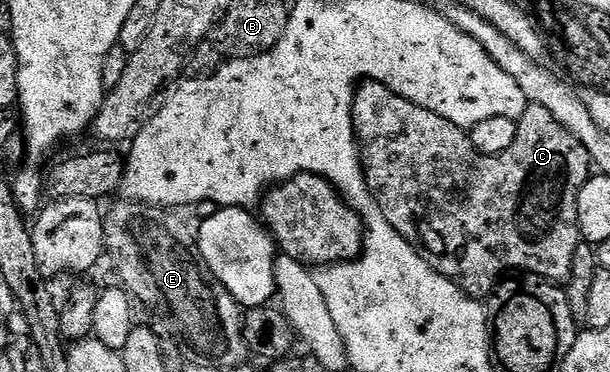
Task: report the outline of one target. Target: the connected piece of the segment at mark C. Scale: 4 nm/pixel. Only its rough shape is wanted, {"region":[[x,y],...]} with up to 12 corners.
{"region":[[353,90],[387,223],[474,299],[565,283],[587,151],[526,104],[515,143]]}

